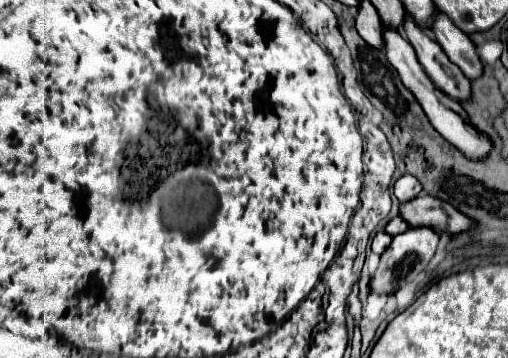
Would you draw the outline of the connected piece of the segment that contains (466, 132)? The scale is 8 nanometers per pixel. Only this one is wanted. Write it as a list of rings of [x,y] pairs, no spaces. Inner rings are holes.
[[[384,29],[384,43],[386,43],[386,57],[390,61],[390,65],[398,71],[402,83],[406,85],[406,89],[418,99],[418,103],[424,107],[426,117],[430,119],[432,127],[448,141],[452,143],[464,157],[470,157],[474,161],[482,161],[488,157],[488,153],[492,151],[492,141],[486,133],[482,133],[480,129],[476,129],[470,119],[468,113],[462,109],[462,105],[450,97],[446,97],[442,91],[438,91],[434,87],[434,83],[428,79],[426,71],[422,69],[422,65],[418,63],[416,51],[412,49],[410,41],[402,35],[402,33],[392,33],[392,29]]]

